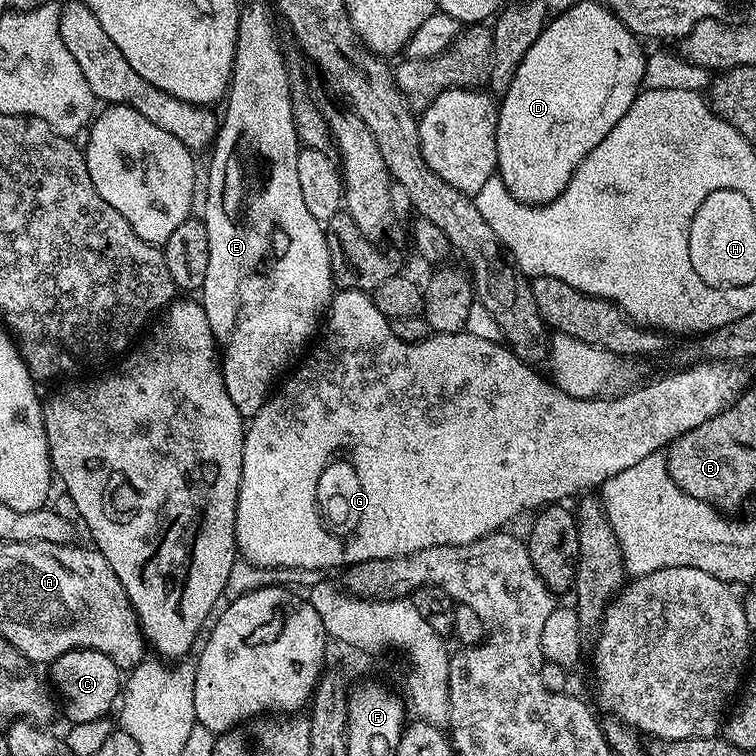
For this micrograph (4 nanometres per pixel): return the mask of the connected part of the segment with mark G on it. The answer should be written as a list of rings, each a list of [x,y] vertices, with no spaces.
[[[356,288],[337,291],[326,316],[322,335],[315,341],[316,349],[309,354],[308,361],[279,385],[280,392],[278,388],[269,395],[262,410],[250,417],[244,429],[242,480],[238,486],[236,507],[236,547],[239,555],[254,566],[343,570],[349,564],[361,564],[367,560],[389,560],[395,556],[414,554],[414,550],[426,550],[430,546],[472,543],[488,533],[501,531],[515,516],[520,516],[523,512],[531,513],[541,506],[567,501],[567,496],[576,498],[589,490],[599,489],[610,478],[614,478],[614,474],[622,474],[622,470],[634,466],[634,462],[642,462],[642,458],[657,455],[682,434],[714,418],[721,410],[734,403],[750,384],[747,370],[739,363],[731,360],[705,360],[689,363],[689,368],[684,368],[681,372],[672,372],[661,380],[650,381],[649,384],[641,383],[623,394],[583,400],[569,396],[547,379],[540,380],[536,373],[539,371],[533,365],[524,363],[515,356],[511,348],[495,340],[474,338],[474,334],[463,331],[432,334],[422,341],[403,341],[394,334],[391,329],[392,320],[384,316],[375,299],[369,293],[360,292]]]

